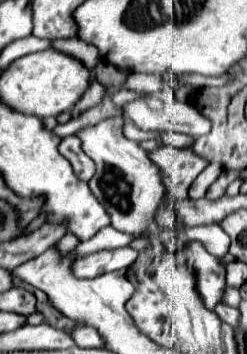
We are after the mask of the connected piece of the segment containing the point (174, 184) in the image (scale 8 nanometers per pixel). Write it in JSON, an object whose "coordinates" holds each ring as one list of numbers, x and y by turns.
{"coordinates":[[160,146,150,152,150,158,156,166,162,168,162,182,166,184,170,198,184,198,190,182,208,166,208,160,192,152,190,148,172,148]]}

